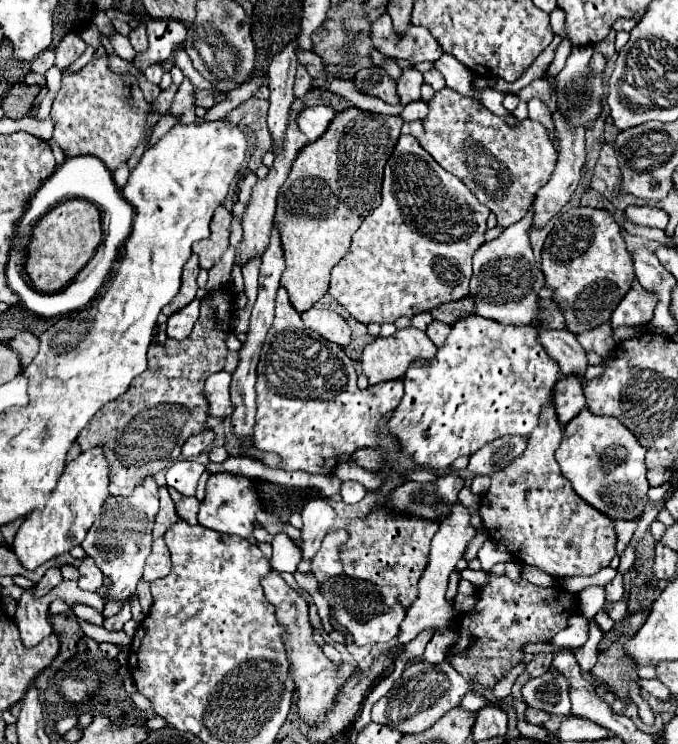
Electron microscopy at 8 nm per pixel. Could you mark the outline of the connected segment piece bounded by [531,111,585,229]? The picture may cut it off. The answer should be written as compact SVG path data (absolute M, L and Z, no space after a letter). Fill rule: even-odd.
M557 111L553 113L553 121L557 127L557 137L559 137L559 161L555 165L555 171L551 175L551 179L537 191L535 203L533 203L533 221L531 221L531 229L541 229L547 225L547 221L551 217L555 217L565 203L569 201L569 197L573 195L573 191L577 189L577 181L579 181L579 169L585 163L585 129L565 129L565 125L561 125L561 117L557 117Z

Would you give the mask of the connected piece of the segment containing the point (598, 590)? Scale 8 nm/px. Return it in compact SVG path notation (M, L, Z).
M592 585L578 593L578 605L580 612L587 617L593 617L603 608L606 593L603 587Z

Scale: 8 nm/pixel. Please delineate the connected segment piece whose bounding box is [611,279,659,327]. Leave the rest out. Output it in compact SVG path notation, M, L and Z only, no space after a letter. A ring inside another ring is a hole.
M637 279L633 281L629 293L617 305L611 317L611 325L647 325L653 317L653 309L657 305L657 295L645 289Z

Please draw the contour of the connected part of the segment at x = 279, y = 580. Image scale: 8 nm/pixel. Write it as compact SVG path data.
M269 571L263 579L261 579L261 587L265 589L265 597L277 607L277 619L281 621L281 625L285 627L285 647L287 647L287 655L291 661L291 677L297 685L297 697L299 697L299 717L305 723L317 723L323 719L323 713L329 709L329 705L333 705L335 697L337 697L337 689L341 689L341 685L345 685L345 677L349 673L355 673L357 667L343 663L341 667L335 667L321 651L321 647L317 647L311 639L313 627L309 623L309 613L307 613L307 603L305 599L291 589L283 577L277 571Z

